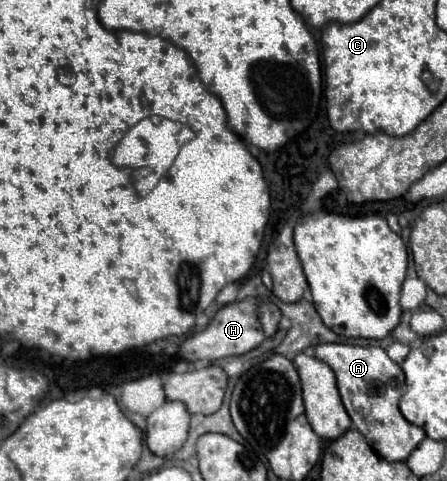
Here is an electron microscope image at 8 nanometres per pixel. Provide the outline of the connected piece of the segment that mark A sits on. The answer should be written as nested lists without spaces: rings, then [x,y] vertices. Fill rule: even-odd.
[[[320,343],[314,347],[314,357],[334,369],[342,403],[344,403],[354,427],[366,437],[366,441],[372,445],[372,449],[390,463],[406,461],[408,455],[426,437],[426,433],[420,427],[408,423],[398,409],[398,399],[406,391],[402,367],[398,363],[394,363],[382,347],[358,347],[358,345],[348,345],[348,343]],[[360,391],[362,391],[362,395],[368,397],[370,411],[358,411],[354,407],[352,399]]]

